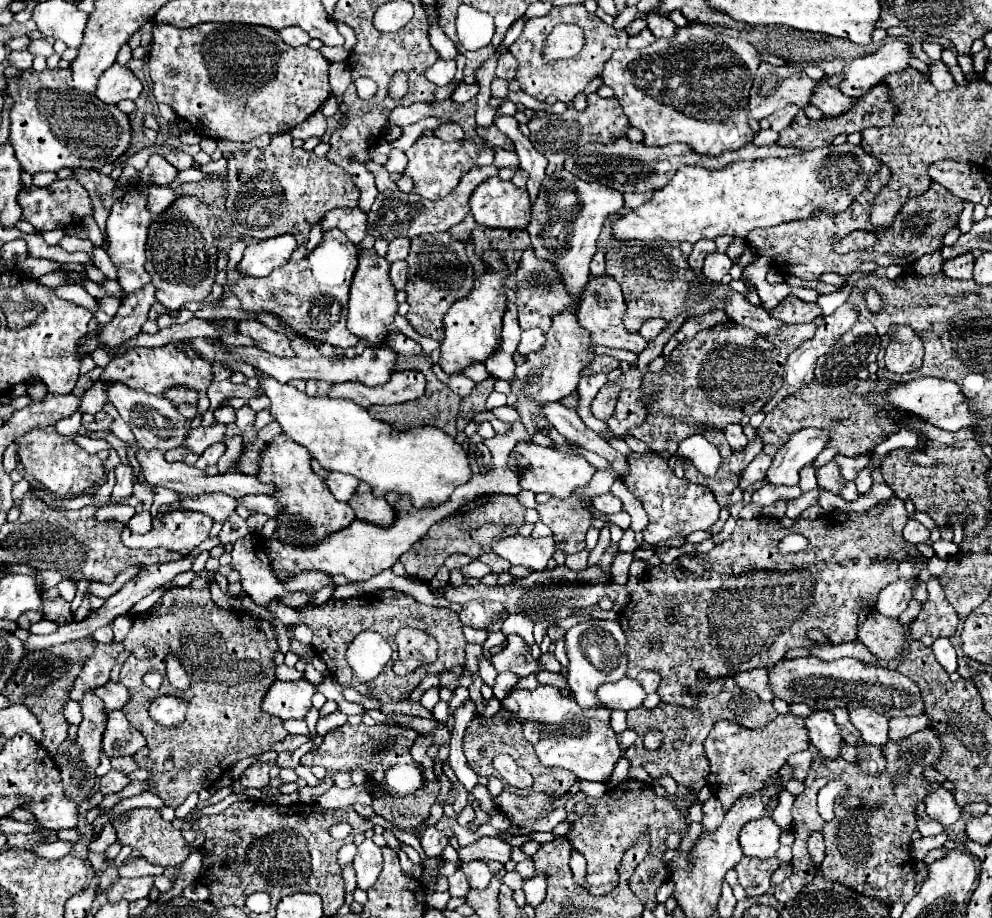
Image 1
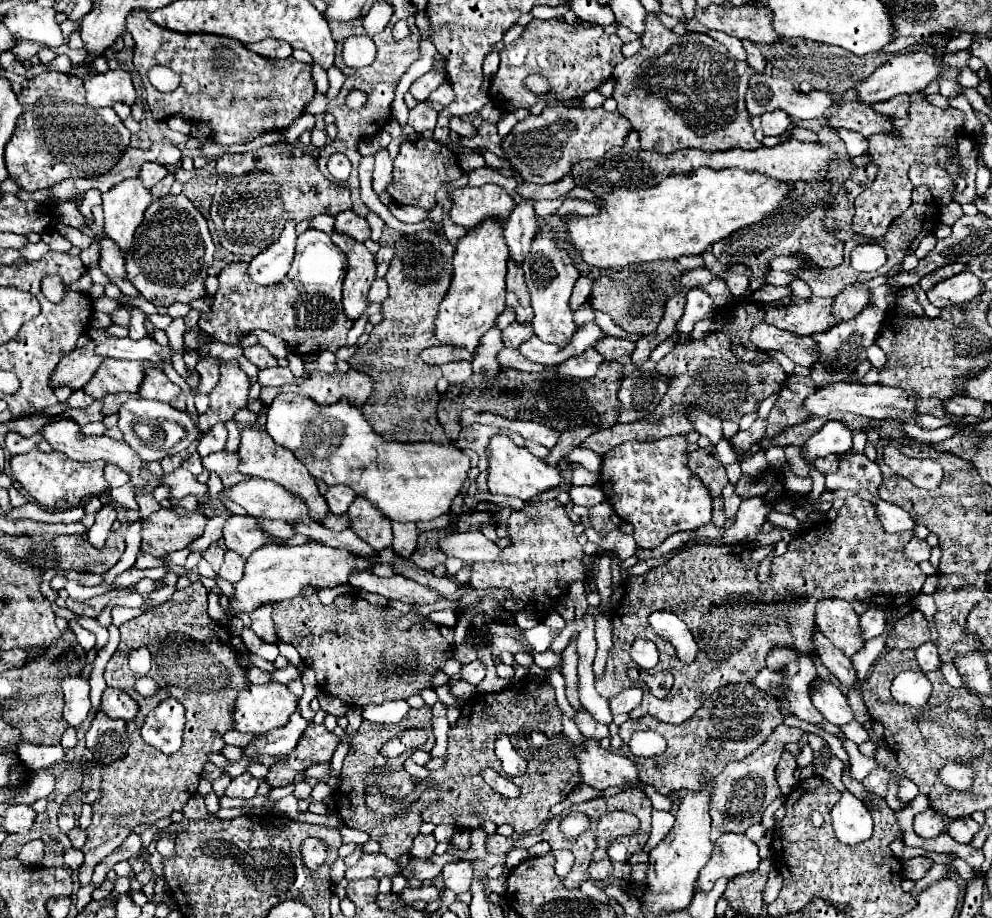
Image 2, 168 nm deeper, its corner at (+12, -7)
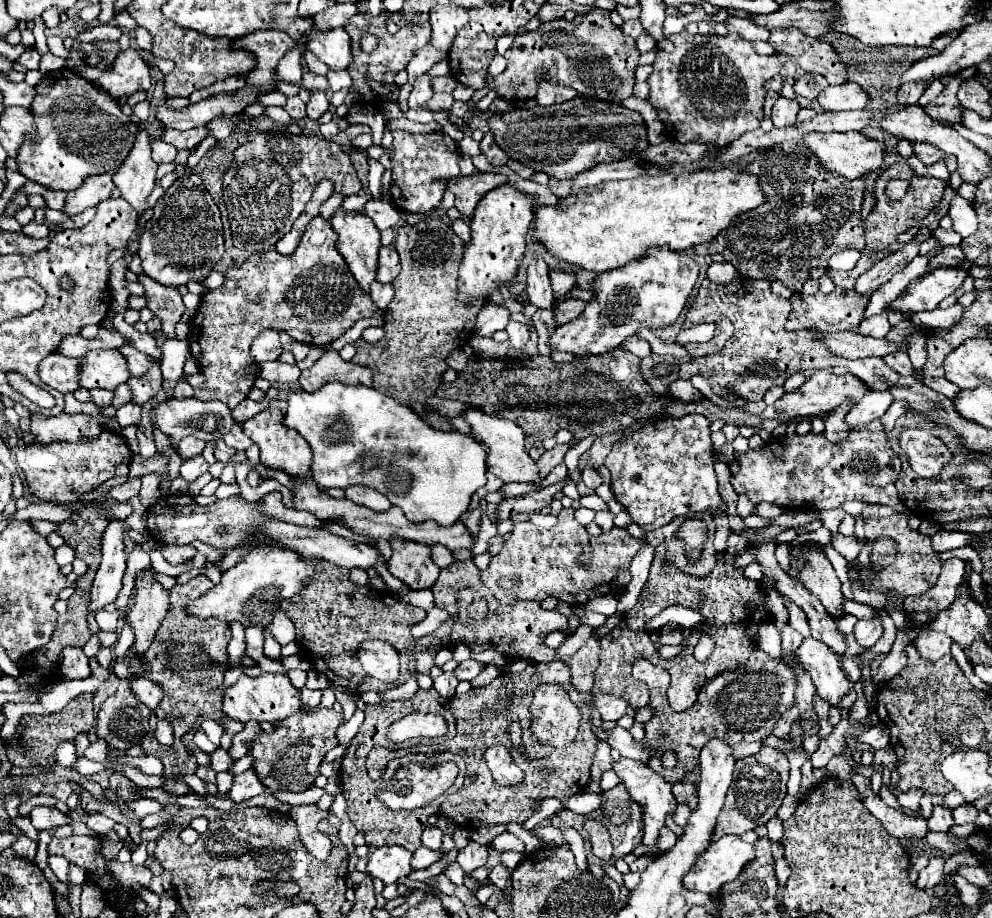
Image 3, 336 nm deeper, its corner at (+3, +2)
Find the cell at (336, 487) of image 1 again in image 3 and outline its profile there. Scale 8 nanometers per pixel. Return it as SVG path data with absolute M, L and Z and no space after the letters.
M347 486L345 488L345 498L349 498L355 504L367 506L375 512L385 512L385 510L391 508L391 502L383 494L379 494L377 490L371 490L367 486Z

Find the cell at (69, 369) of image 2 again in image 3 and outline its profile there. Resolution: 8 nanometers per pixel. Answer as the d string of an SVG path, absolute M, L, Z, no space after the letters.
M53 352L49 358L41 360L39 378L63 394L75 392L79 388L77 370L81 370L81 358L65 358L63 354Z

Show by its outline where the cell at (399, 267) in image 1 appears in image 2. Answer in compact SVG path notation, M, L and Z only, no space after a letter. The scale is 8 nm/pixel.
M376 279L370 287L370 293L368 293L368 301L370 303L382 303L384 299L388 297L388 283L384 279Z

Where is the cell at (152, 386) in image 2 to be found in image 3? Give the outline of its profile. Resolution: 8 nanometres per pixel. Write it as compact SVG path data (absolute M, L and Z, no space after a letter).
M121 346L119 348L121 350L121 354L125 354L125 358L127 358L127 362L129 362L129 372L131 372L131 376L143 376L143 374L147 374L147 368L153 364L153 362L157 362L157 358L153 358L153 356L149 356L149 354L143 354L143 352L139 352L135 346Z

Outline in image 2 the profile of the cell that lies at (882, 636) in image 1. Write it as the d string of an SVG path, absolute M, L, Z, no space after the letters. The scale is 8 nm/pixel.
M842 599L820 601L816 605L814 621L822 629L822 633L840 651L844 651L844 655L852 657L856 651L862 649L864 641L860 639L860 627L858 627L860 617L848 601Z

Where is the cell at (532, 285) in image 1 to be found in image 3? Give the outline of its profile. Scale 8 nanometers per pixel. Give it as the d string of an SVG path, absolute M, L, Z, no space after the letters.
M511 320L509 324L507 324L507 334L509 334L509 344L513 346L513 348L523 348L525 344L527 344L527 340L529 340L529 328L523 324L523 322L515 322L515 320Z

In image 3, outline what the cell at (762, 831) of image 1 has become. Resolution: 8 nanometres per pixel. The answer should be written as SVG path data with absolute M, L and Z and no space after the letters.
M729 834L709 846L685 876L685 888L713 894L725 882L731 882L755 858L755 846L743 842L741 836Z

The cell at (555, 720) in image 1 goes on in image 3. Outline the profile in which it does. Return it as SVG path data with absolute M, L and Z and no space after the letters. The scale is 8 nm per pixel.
M619 758L619 762L613 762L613 770L621 778L621 782L627 786L627 792L631 794L631 798L637 804L641 804L641 808L643 808L643 824L645 824L643 844L653 846L657 836L659 836L659 828L667 820L667 814L673 814L675 806L677 806L677 800L673 798L673 792L671 792L671 784L661 774L651 770L649 766L641 766L639 762L633 762L631 758Z

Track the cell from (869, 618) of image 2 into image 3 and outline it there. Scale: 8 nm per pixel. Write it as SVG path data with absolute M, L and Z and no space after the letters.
M871 618L871 620L859 620L853 628L853 636L855 640L865 646L871 648L881 636L883 636L883 624L881 618Z

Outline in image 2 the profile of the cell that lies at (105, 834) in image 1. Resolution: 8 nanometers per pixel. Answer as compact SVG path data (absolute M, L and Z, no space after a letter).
M74 848L66 849L63 857L65 865L72 870L76 870L84 860L83 857L78 857L78 850Z

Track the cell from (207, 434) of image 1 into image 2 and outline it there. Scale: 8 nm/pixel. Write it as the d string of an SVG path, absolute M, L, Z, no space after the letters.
M218 423L208 433L204 433L204 437L200 439L200 445L198 445L200 457L224 451L226 449L226 439L228 439L228 431L226 431L224 423Z

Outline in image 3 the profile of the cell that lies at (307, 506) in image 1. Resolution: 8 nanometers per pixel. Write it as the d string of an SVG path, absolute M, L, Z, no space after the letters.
M263 410L257 416L249 418L243 424L243 432L259 446L261 464L263 466L269 466L269 468L275 468L275 470L283 470L289 476L311 478L311 458L313 458L311 446L305 442L305 438L299 432L295 432L291 428L285 428L281 418L275 416L271 410Z

